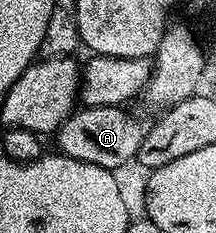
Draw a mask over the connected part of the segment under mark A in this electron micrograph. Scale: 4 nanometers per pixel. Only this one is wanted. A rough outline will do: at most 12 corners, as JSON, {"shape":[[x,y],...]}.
{"shape":[[82,106],[57,153],[114,172],[133,163],[147,123],[120,106]]}

